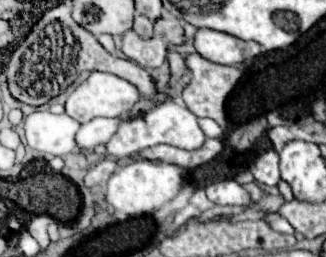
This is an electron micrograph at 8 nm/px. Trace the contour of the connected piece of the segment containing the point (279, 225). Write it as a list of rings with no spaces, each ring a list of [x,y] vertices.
[[[270,212],[266,216],[266,220],[270,222],[270,226],[276,230],[276,232],[282,232],[282,234],[294,234],[292,226],[288,226],[288,222],[284,222],[284,218],[280,218],[276,212]]]

